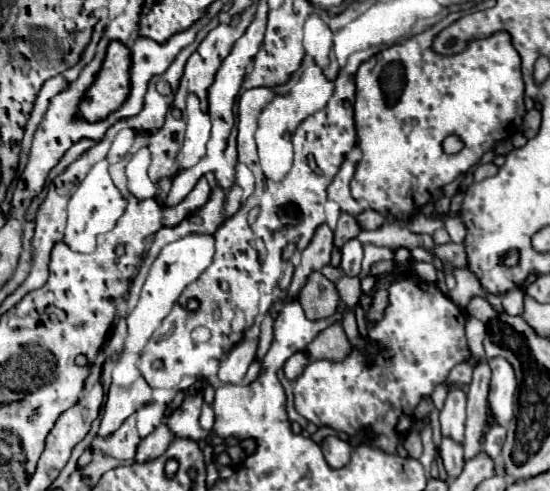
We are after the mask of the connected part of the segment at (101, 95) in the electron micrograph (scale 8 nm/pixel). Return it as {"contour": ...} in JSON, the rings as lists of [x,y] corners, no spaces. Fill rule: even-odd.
{"contour":[[[113,41],[101,71],[95,75],[95,81],[79,103],[79,119],[97,123],[121,107],[129,95],[129,65],[129,49],[123,43]]]}

